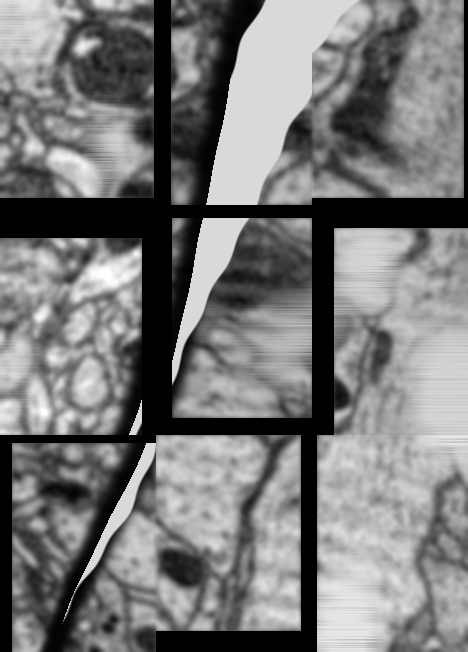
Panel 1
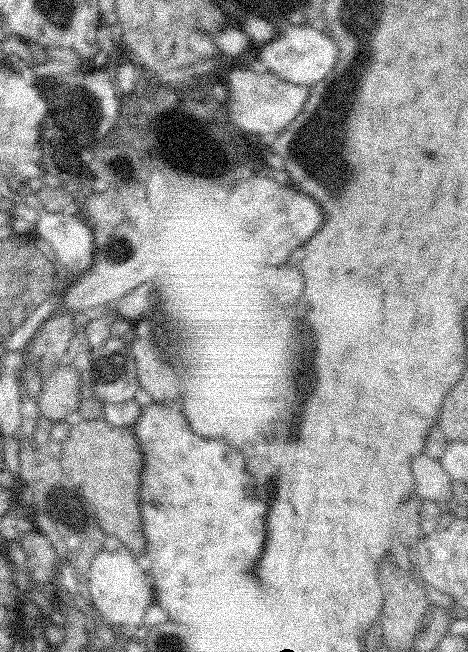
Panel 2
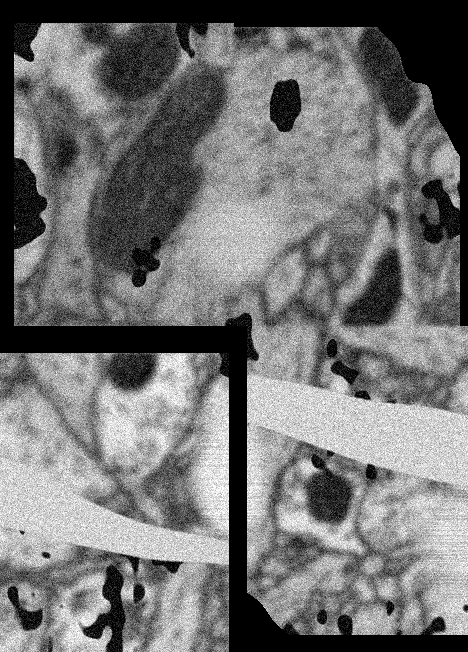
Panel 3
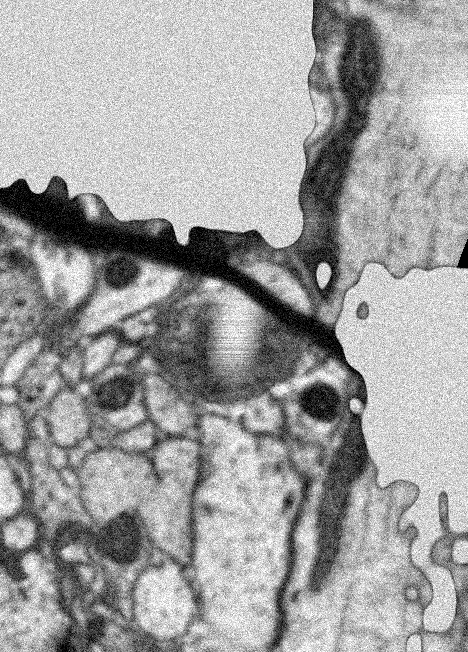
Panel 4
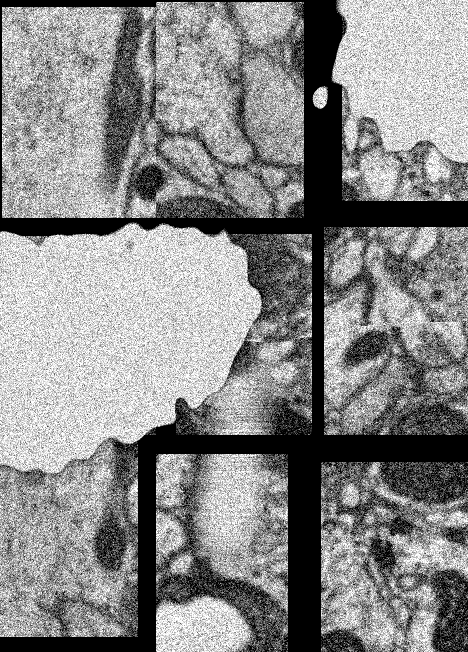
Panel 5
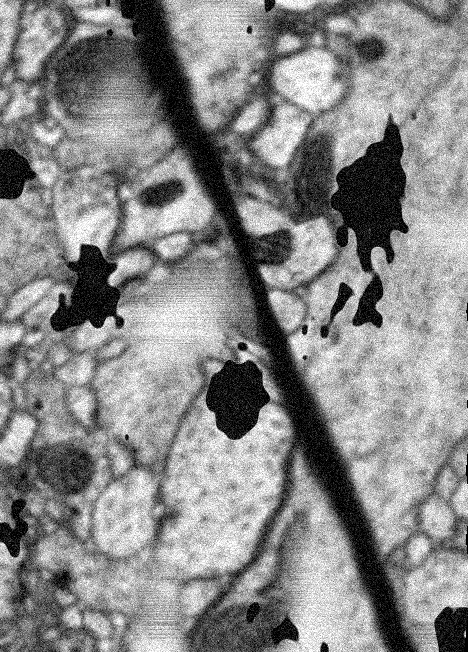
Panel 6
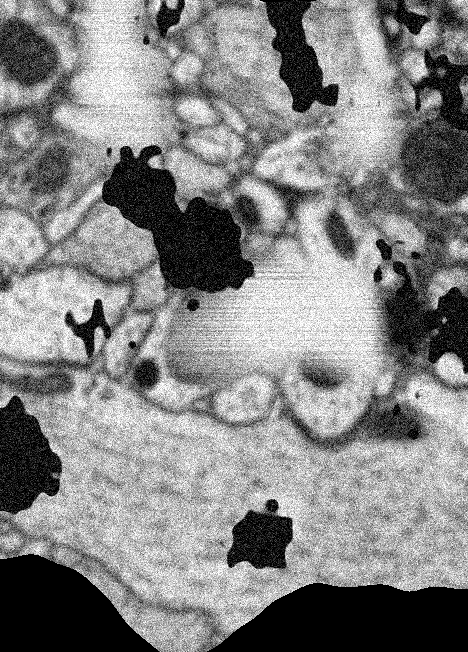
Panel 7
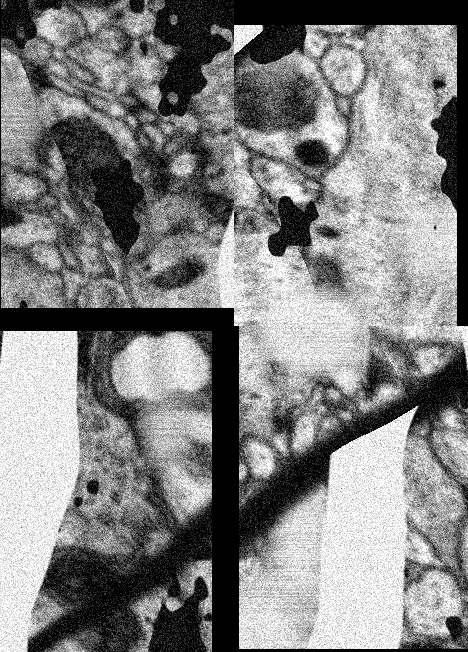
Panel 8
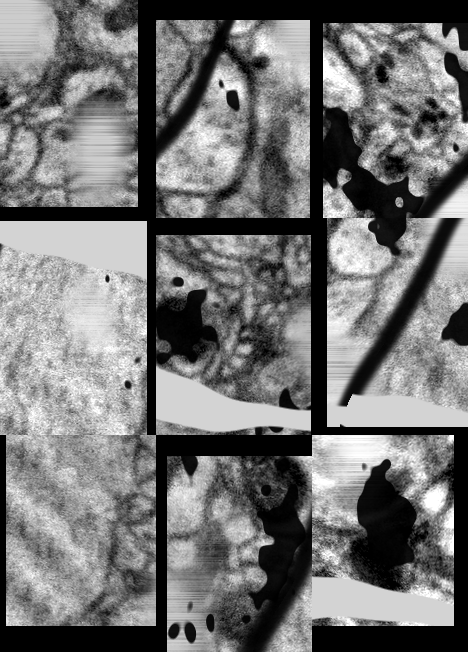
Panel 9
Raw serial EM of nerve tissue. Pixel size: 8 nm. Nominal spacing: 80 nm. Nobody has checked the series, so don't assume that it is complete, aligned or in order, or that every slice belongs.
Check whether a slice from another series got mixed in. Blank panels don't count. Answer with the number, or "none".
3

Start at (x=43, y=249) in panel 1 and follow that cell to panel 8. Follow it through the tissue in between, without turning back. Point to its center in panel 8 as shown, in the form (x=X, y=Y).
(x=246, y=354)

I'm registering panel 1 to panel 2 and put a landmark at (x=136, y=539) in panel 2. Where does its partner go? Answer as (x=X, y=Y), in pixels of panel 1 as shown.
(x=153, y=489)

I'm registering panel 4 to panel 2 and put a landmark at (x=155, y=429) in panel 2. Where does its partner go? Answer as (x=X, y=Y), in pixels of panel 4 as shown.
(x=167, y=459)

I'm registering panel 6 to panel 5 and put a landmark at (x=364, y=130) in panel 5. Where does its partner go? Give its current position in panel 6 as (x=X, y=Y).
(x=96, y=369)

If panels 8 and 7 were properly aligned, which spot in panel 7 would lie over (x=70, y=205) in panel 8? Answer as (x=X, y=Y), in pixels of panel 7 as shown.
(x=416, y=121)

